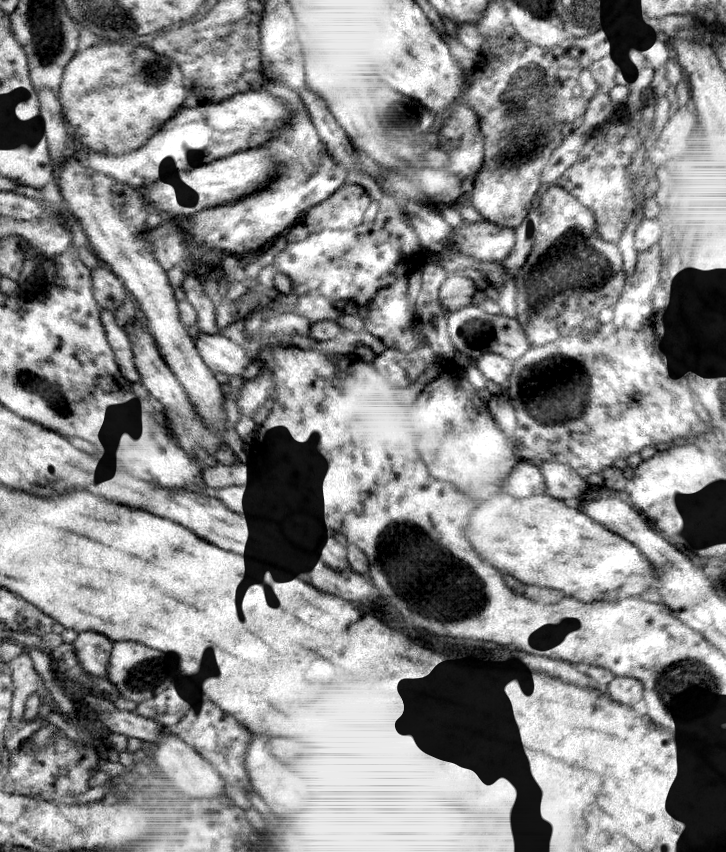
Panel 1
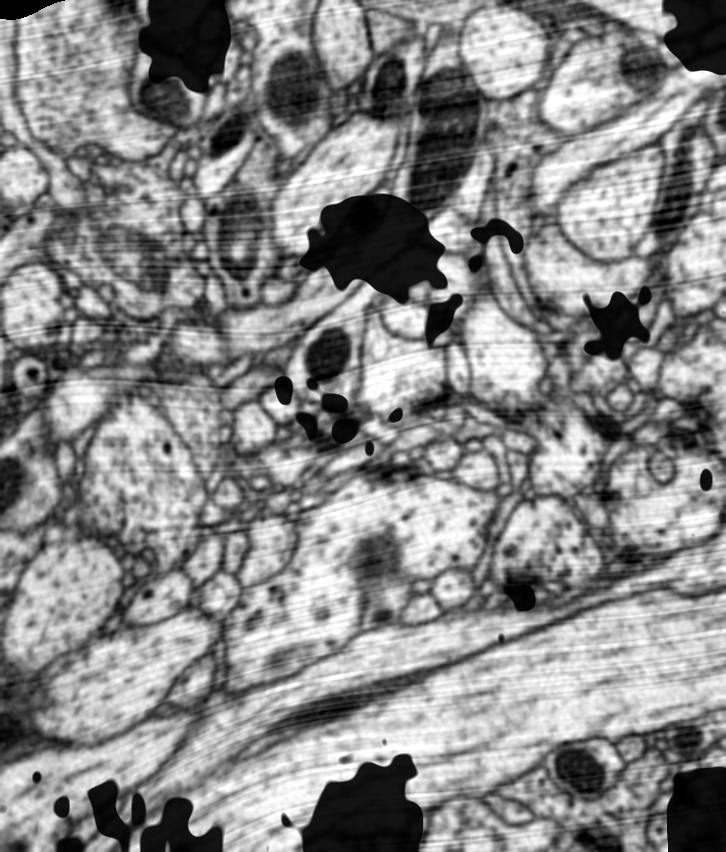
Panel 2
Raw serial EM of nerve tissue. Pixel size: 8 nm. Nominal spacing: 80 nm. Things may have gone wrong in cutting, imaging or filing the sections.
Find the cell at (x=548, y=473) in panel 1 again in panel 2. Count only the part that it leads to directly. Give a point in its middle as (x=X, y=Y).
(x=207, y=562)

